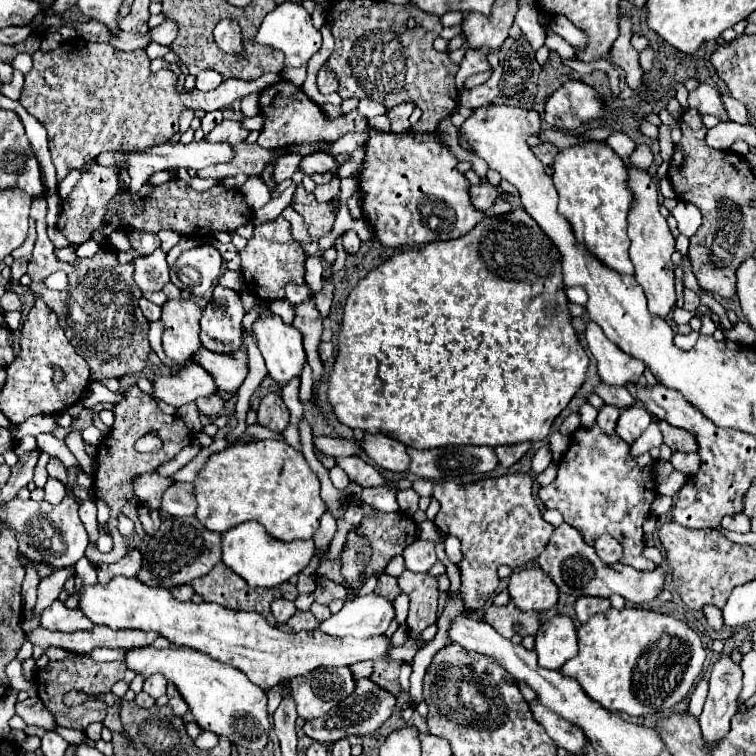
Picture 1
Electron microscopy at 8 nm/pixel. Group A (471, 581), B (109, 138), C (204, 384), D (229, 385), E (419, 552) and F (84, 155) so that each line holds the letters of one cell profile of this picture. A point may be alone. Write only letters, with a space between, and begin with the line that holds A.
A
B F
C
D
E

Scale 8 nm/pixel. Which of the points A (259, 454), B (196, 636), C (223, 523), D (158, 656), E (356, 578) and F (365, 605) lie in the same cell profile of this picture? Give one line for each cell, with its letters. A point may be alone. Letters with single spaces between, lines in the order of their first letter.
A C
B
D
E
F

